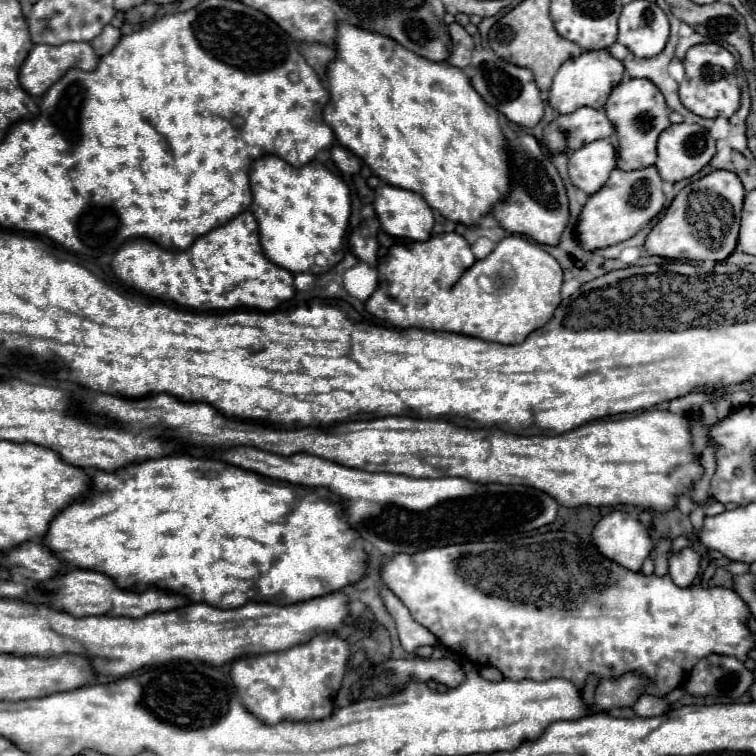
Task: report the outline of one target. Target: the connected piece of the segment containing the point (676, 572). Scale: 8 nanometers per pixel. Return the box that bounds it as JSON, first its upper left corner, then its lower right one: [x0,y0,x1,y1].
[669,548,701,588]

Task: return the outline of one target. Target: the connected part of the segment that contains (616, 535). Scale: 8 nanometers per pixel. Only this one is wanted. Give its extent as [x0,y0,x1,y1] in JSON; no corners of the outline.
[593,510,653,572]

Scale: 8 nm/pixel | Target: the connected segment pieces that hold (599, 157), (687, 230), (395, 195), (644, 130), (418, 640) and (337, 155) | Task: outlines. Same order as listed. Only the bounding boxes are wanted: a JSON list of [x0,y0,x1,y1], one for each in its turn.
[[569,140,615,194],[645,170,745,262],[375,184,433,240],[605,78,671,170],[381,588,435,654],[331,144,361,174]]

